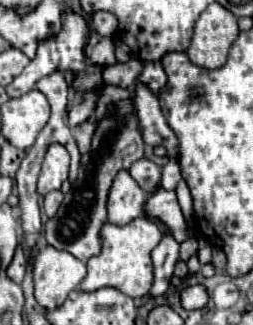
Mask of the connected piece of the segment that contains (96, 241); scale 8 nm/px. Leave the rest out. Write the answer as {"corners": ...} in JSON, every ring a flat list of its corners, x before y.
{"corners":[[132,99,122,103,114,103,114,111,102,117,96,123,96,131,92,137,92,149,82,155,78,179,72,183,72,189,64,195,64,203,58,213,48,219,44,227,46,241,62,251,72,253,80,261,88,261,90,257,100,253,102,239,100,227,106,223,106,199,112,185,114,175,124,167,128,169,134,161,144,157,144,141,138,129,138,117]]}

